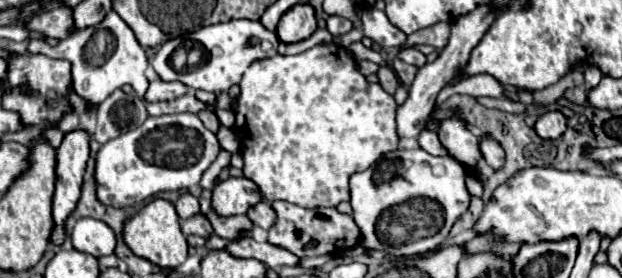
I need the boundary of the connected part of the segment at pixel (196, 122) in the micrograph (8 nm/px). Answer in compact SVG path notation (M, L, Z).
M196 114L150 116L142 126L100 146L94 164L96 196L104 206L128 208L160 192L186 190L200 182L200 176L216 160L218 152L216 134L204 128Z

